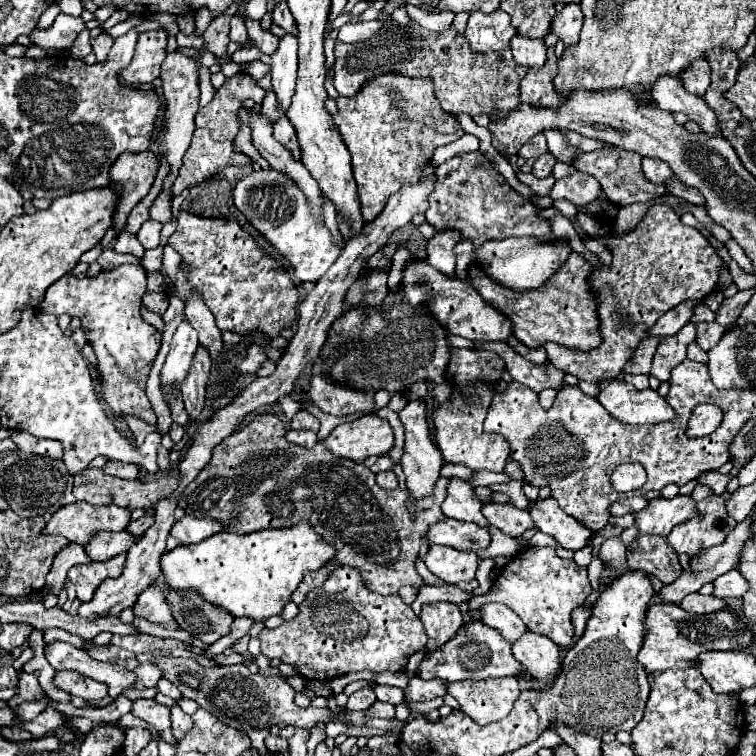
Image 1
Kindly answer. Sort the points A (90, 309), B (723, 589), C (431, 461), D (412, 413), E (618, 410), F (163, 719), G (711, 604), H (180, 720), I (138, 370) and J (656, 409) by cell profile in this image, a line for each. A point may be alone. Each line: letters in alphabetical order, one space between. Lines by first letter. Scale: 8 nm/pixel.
A I
B
C D
E J
F
G
H

